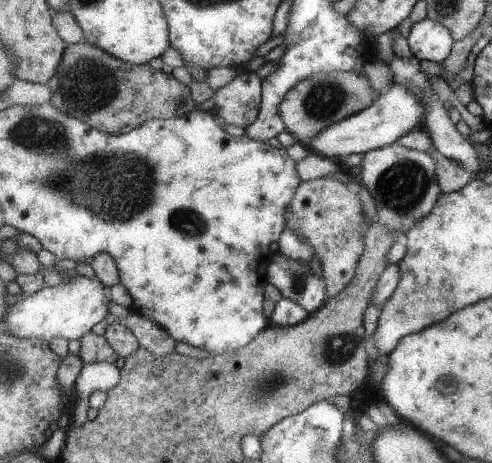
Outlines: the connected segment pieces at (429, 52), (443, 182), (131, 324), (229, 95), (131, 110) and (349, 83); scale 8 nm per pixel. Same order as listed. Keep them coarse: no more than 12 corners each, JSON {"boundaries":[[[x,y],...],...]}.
{"boundaries":[[[429,17],[408,40],[419,61],[441,65],[456,44],[449,28]],[[436,147],[429,154],[437,161],[443,193],[465,188],[476,176],[443,156]],[[133,311],[121,322],[140,346],[157,356],[175,354],[177,340],[157,322]],[[240,70],[214,113],[243,129],[260,115],[264,81]],[[69,46],[50,101],[115,135],[196,106],[172,73]],[[321,72],[279,112],[305,148],[369,108],[384,90],[364,73]]]}

